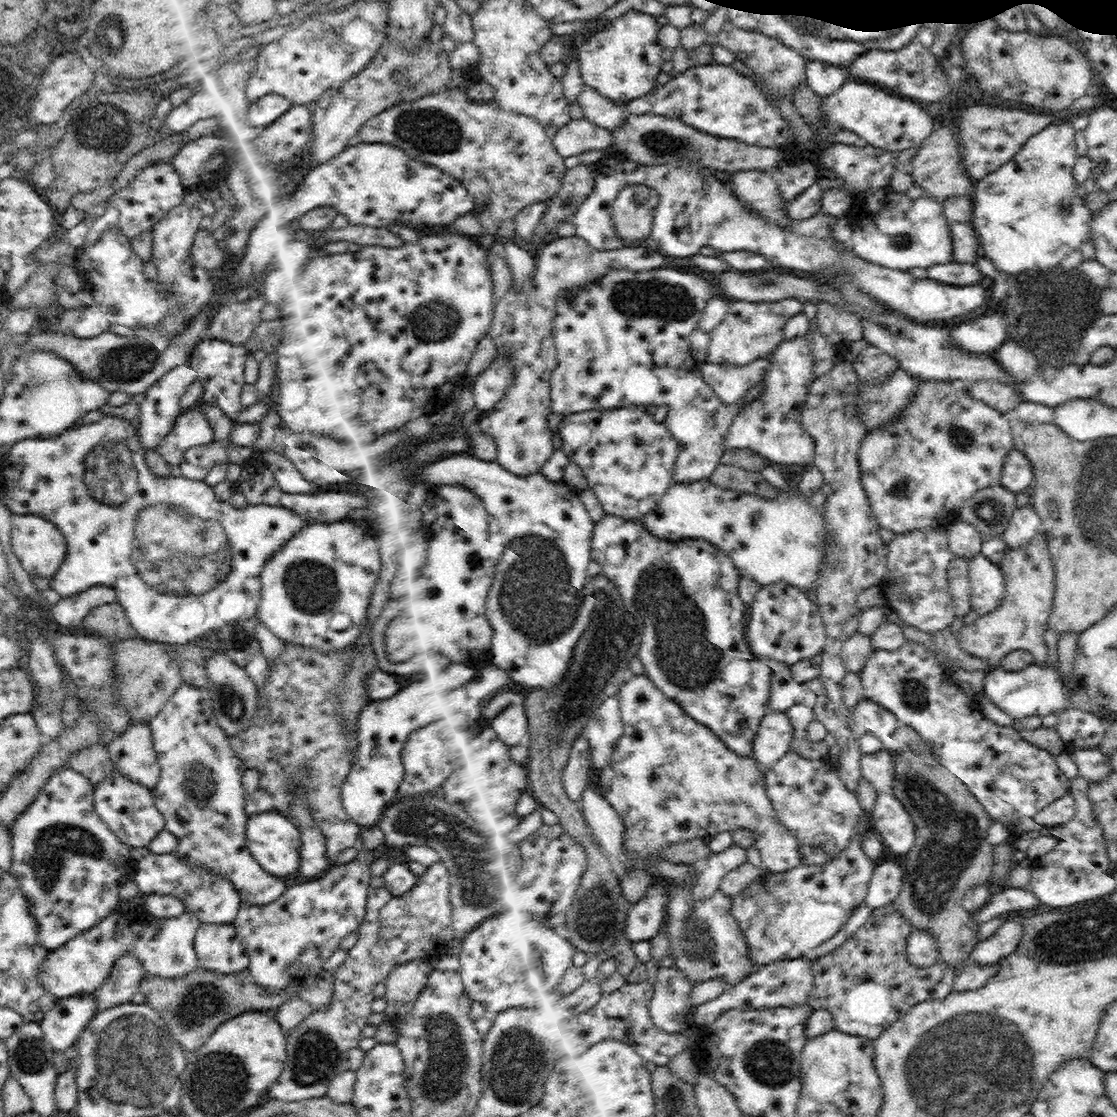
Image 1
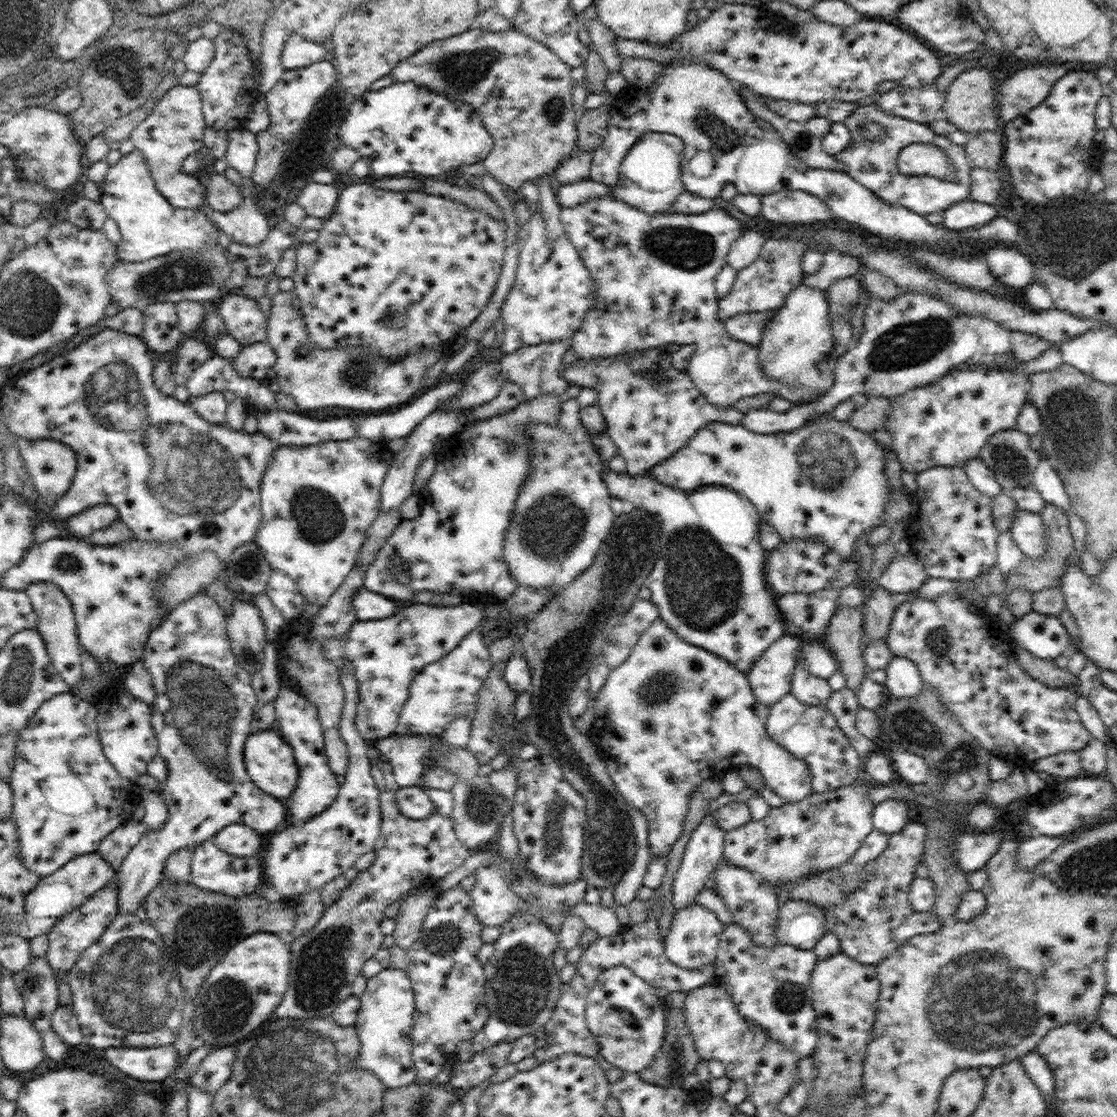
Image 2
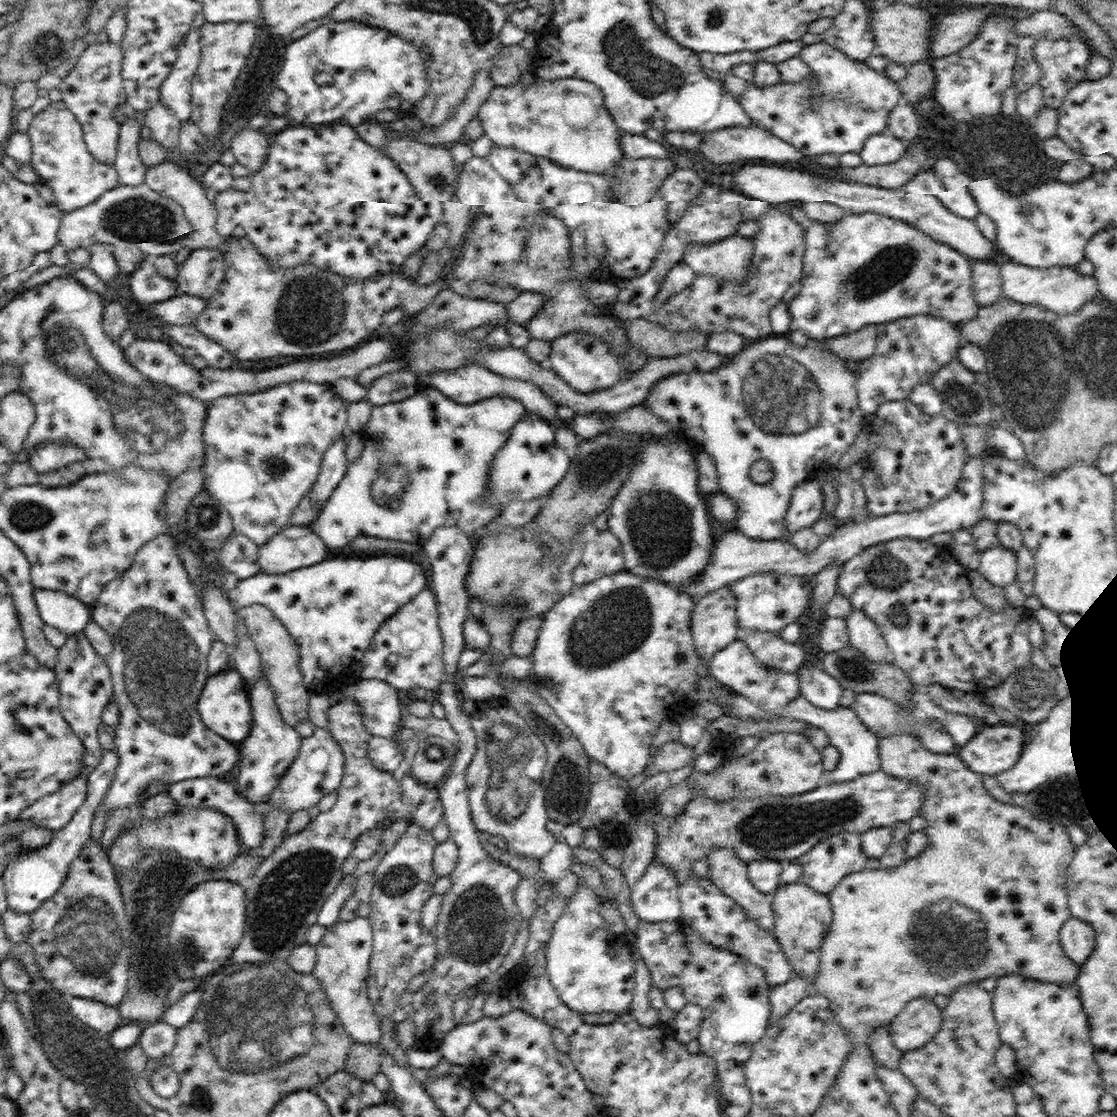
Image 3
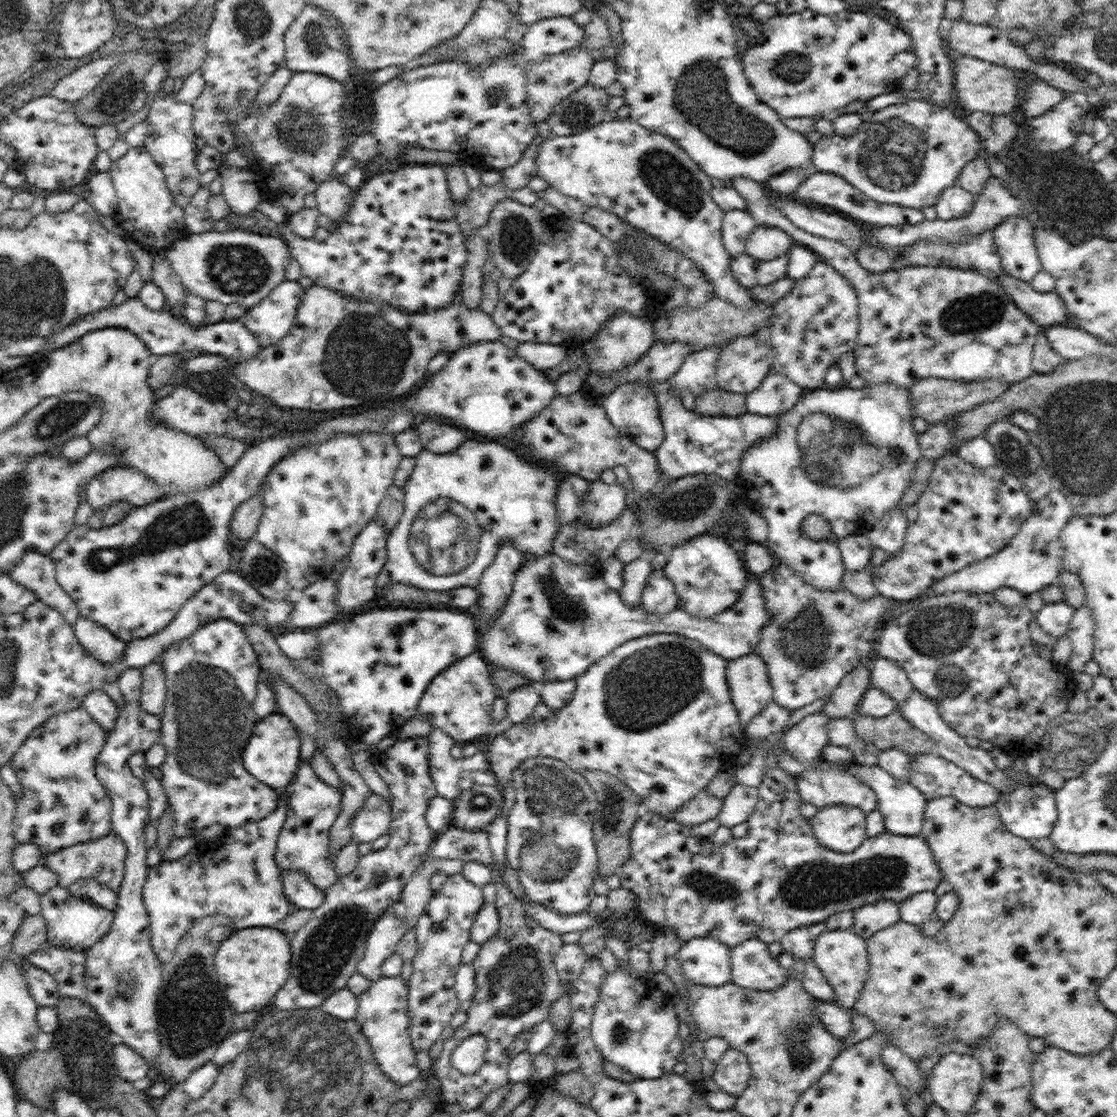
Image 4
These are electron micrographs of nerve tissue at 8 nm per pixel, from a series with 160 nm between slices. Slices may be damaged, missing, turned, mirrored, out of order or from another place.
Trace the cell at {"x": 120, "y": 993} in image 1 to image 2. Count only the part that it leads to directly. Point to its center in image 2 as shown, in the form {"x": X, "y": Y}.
{"x": 204, "y": 709}

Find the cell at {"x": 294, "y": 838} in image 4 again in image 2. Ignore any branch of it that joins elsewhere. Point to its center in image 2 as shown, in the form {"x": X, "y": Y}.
{"x": 298, "y": 721}

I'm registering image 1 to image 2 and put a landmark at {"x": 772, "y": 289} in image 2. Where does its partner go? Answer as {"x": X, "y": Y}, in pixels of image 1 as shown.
{"x": 749, "y": 343}

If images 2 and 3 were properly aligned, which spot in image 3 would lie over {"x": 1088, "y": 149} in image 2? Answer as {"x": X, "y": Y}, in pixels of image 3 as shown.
{"x": 1011, "y": 88}

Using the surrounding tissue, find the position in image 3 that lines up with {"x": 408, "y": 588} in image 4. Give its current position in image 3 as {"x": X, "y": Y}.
{"x": 359, "y": 536}

